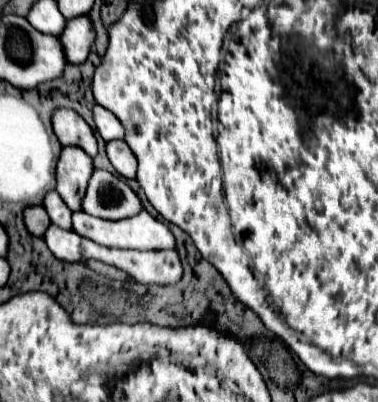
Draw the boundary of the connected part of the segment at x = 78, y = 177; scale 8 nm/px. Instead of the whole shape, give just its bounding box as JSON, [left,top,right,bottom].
[57,146,93,210]

